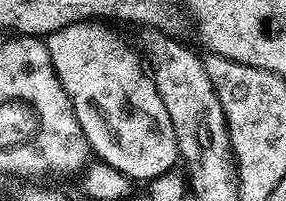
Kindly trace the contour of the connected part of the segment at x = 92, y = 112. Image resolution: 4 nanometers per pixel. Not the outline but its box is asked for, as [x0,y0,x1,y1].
[47,20,177,180]

